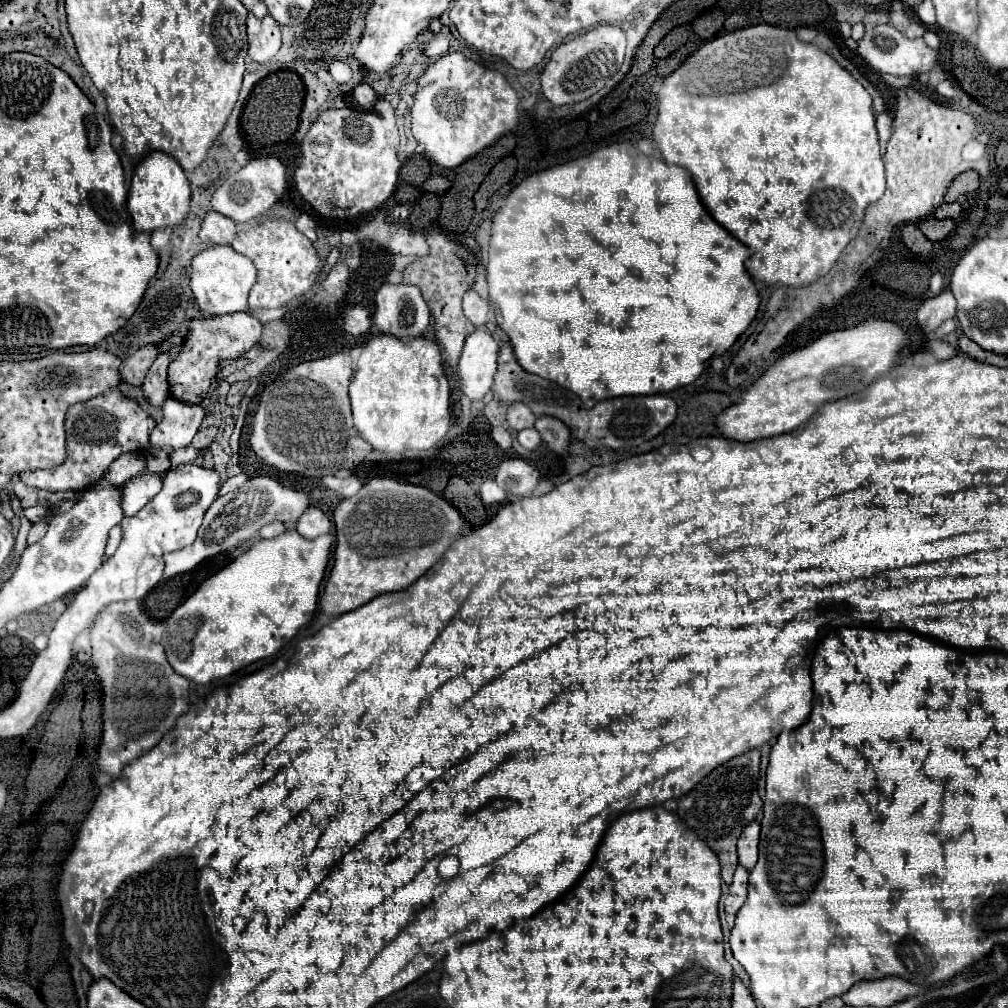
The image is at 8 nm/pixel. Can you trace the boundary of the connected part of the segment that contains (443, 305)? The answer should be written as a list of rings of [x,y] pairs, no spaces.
[[[429,230],[425,234],[425,240],[429,244],[429,254],[411,262],[403,270],[401,282],[415,284],[421,290],[421,294],[423,294],[423,298],[435,318],[435,340],[449,356],[449,364],[455,366],[457,358],[461,354],[461,346],[463,346],[465,336],[475,330],[475,324],[471,324],[463,314],[461,298],[475,282],[477,264],[475,264],[475,258],[461,244],[455,244],[453,240],[449,240],[447,236],[443,236],[435,230]]]

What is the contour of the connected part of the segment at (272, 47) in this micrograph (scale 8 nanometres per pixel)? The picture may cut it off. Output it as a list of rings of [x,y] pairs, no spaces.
[[[267,14],[265,18],[247,16],[247,40],[249,40],[249,56],[255,62],[269,62],[277,50],[281,48],[281,26],[273,22]]]

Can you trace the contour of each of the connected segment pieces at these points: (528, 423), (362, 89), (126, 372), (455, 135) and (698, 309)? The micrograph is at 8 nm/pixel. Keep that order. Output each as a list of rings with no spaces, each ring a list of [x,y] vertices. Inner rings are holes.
[[[513,404],[507,412],[507,422],[513,430],[523,430],[523,428],[533,428],[535,424],[535,416],[533,412],[525,406],[525,404]]]
[[[359,84],[359,86],[355,86],[355,90],[353,90],[353,98],[355,98],[363,108],[371,108],[373,102],[375,102],[375,98],[377,98],[377,94],[375,94],[375,90],[373,90],[369,84]]]
[[[143,346],[143,348],[139,348],[133,356],[123,360],[123,364],[121,364],[121,376],[123,376],[123,380],[133,384],[133,386],[141,386],[147,370],[155,362],[155,358],[157,358],[157,348],[155,346]]]
[[[459,52],[441,56],[417,82],[411,130],[413,136],[425,144],[425,156],[443,168],[455,168],[467,158],[473,158],[501,136],[513,132],[517,122],[519,98],[507,78]]]
[[[609,144],[609,146],[603,146],[595,152],[591,152],[589,156],[581,156],[581,158],[575,158],[575,160],[569,160],[565,164],[557,164],[557,166],[551,166],[547,170],[541,170],[541,172],[535,172],[535,174],[529,174],[527,178],[523,178],[505,198],[501,210],[495,214],[493,218],[493,224],[491,224],[491,238],[489,238],[489,262],[485,266],[485,278],[487,278],[487,290],[489,290],[489,304],[493,306],[493,312],[495,312],[495,318],[497,318],[497,324],[501,326],[501,330],[509,336],[511,344],[513,344],[513,352],[517,356],[517,362],[527,370],[527,372],[533,372],[537,376],[543,376],[547,380],[553,380],[557,382],[559,386],[571,390],[573,394],[577,394],[581,398],[581,402],[585,404],[585,408],[593,408],[599,400],[607,400],[607,398],[617,398],[617,396],[639,396],[641,392],[643,394],[659,394],[659,392],[671,392],[679,386],[687,386],[691,384],[703,370],[705,366],[709,364],[709,360],[721,356],[725,350],[731,348],[731,344],[737,340],[739,334],[743,334],[747,330],[747,326],[751,324],[751,320],[755,318],[757,314],[757,308],[759,308],[759,294],[743,266],[745,258],[749,256],[749,248],[741,242],[737,242],[737,238],[733,238],[723,226],[719,226],[711,214],[705,210],[705,206],[701,204],[701,198],[695,190],[695,184],[691,180],[691,174],[681,168],[681,166],[669,166],[665,160],[659,160],[655,156],[647,156],[643,152],[637,150],[637,146],[633,144]]]

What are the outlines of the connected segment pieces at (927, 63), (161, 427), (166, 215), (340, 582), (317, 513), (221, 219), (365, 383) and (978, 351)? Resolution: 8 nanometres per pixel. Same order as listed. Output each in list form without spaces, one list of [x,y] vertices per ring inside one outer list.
[[[887,24],[867,30],[865,36],[857,42],[857,52],[877,72],[893,74],[893,76],[911,76],[911,74],[929,72],[937,62],[937,52],[931,50],[929,46],[925,46],[923,38],[907,40],[899,30],[895,30],[893,26],[887,26]]]
[[[169,396],[163,404],[163,420],[151,434],[151,448],[147,450],[145,472],[169,470],[169,450],[189,446],[205,416],[201,404],[187,404]]]
[[[153,152],[145,156],[137,164],[133,172],[131,188],[129,188],[127,210],[133,218],[133,228],[137,232],[155,232],[159,228],[179,228],[185,222],[189,208],[191,208],[191,188],[181,166],[173,162],[173,158],[161,152]]]
[[[373,478],[353,498],[341,500],[333,520],[337,526],[335,564],[319,598],[321,612],[329,616],[355,610],[375,596],[405,590],[441,558],[463,526],[457,510],[441,496],[391,478]]]
[[[313,506],[307,508],[297,522],[297,532],[307,540],[315,540],[317,536],[327,534],[329,530],[331,530],[331,520],[321,508],[313,508]]]
[[[209,212],[201,224],[199,238],[207,246],[217,246],[217,244],[231,244],[233,238],[237,236],[237,226],[231,218],[225,218],[223,214]]]
[[[389,334],[367,338],[349,396],[355,428],[377,452],[429,450],[451,428],[449,384],[441,366],[441,352],[427,338],[399,340]]]
[[[961,333],[959,337],[960,349],[962,349],[964,353],[969,353],[969,355],[976,355],[976,359],[984,361],[987,352],[980,348],[975,342],[969,340],[969,338],[967,338],[963,333]]]

